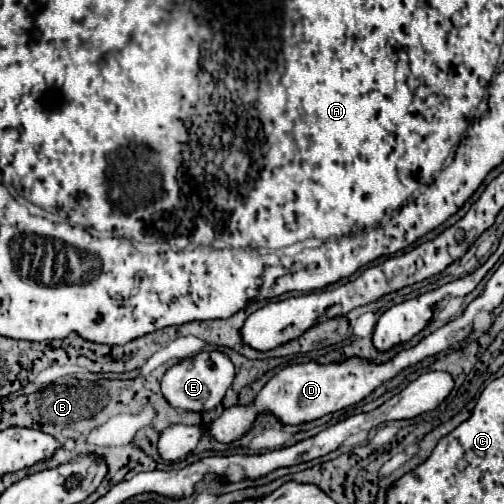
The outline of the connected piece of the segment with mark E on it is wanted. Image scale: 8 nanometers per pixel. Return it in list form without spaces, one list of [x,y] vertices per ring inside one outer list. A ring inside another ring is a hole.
[[[200,352],[194,358],[186,358],[178,364],[174,364],[162,378],[162,394],[168,400],[172,408],[180,408],[186,412],[204,412],[204,410],[214,410],[226,390],[232,386],[234,380],[234,364],[230,362],[228,356],[222,352]]]

